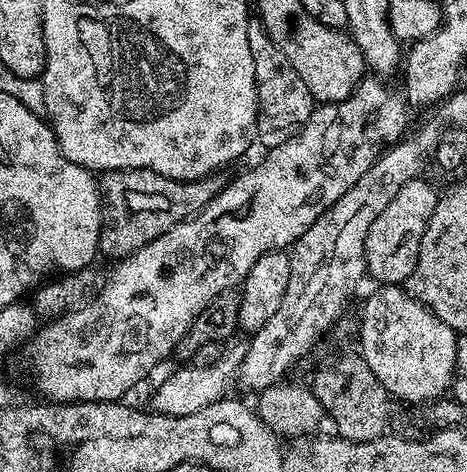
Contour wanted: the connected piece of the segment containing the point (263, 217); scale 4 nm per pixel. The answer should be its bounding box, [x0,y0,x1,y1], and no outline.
[26,79,408,403]

